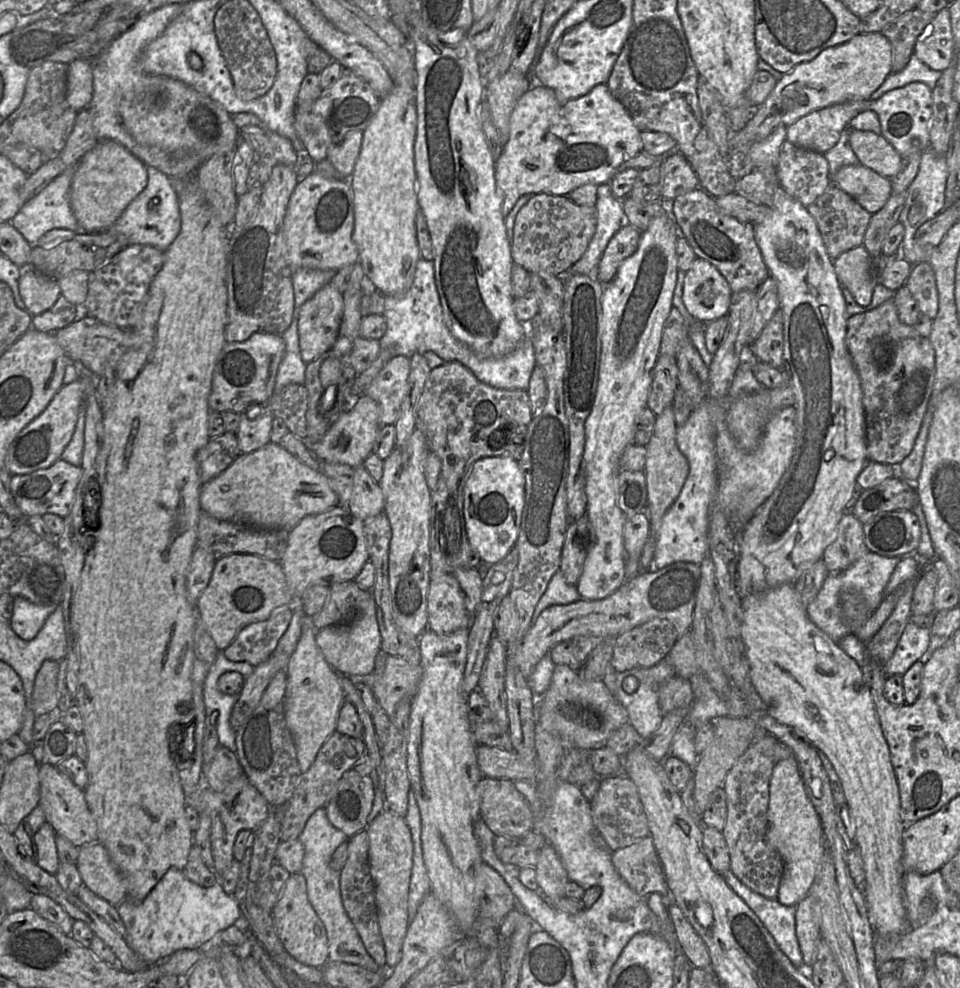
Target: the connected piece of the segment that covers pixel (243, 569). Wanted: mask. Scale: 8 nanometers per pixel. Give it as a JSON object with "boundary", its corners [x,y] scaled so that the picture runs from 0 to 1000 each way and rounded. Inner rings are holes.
{"boundary":[[[243,560],[226,566],[218,591],[206,605],[203,615],[205,629],[213,633],[228,659],[232,659],[255,634],[278,627],[291,613],[303,612],[303,616],[315,615],[314,610],[315,606],[304,607],[304,599],[292,568],[266,561]]]}

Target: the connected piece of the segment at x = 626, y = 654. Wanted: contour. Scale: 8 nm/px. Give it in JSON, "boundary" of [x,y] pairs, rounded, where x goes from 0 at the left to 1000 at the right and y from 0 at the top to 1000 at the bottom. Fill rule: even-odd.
{"boundary":[[[681,626],[640,647],[635,671],[643,680],[679,675],[697,662],[707,646],[697,628]]]}

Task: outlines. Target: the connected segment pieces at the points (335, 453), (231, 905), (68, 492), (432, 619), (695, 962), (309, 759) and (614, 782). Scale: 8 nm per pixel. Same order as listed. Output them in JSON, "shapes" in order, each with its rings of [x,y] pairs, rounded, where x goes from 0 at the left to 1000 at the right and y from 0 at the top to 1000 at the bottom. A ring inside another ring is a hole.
{"shapes":[[[[376,399],[370,404],[366,414],[356,418],[344,430],[335,444],[323,450],[323,454],[334,468],[361,470],[371,474],[378,471],[379,466],[389,457],[397,431],[393,407],[382,400]]],[[[177,879],[147,913],[129,911],[122,916],[123,925],[131,938],[130,952],[153,976],[159,976],[184,962],[204,961],[225,949],[232,941],[244,936],[251,928],[247,911],[238,906],[229,893],[210,898],[199,893],[191,881]]],[[[60,465],[50,474],[38,476],[30,480],[13,481],[10,494],[17,510],[26,523],[55,519],[67,524],[75,514],[78,496],[85,480],[84,472],[78,472]]],[[[472,581],[449,585],[445,604],[446,634],[455,642],[486,637],[491,632],[481,597]]],[[[699,906],[694,912],[708,963],[723,980],[740,981],[741,971],[734,953],[723,941],[708,918],[701,912]]],[[[324,626],[315,635],[309,654],[301,665],[297,679],[297,729],[307,753],[311,777],[316,782],[323,777],[336,753],[350,740],[354,717],[358,711],[353,683],[342,672],[330,653],[329,637],[324,632]]],[[[643,783],[642,785],[626,787],[622,804],[615,812],[615,815],[618,833],[636,861],[655,856],[658,853],[677,845],[674,827],[666,807],[664,797],[653,784]]]]}

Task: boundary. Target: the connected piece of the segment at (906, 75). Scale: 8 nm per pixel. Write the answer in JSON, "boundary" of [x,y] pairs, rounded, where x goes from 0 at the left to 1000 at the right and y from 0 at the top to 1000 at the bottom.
{"boundary":[[[951,54],[945,67],[936,73],[929,73],[908,94],[906,100],[913,101],[925,92],[942,88],[951,83],[960,83],[972,91],[980,75],[981,73],[968,69]]]}

